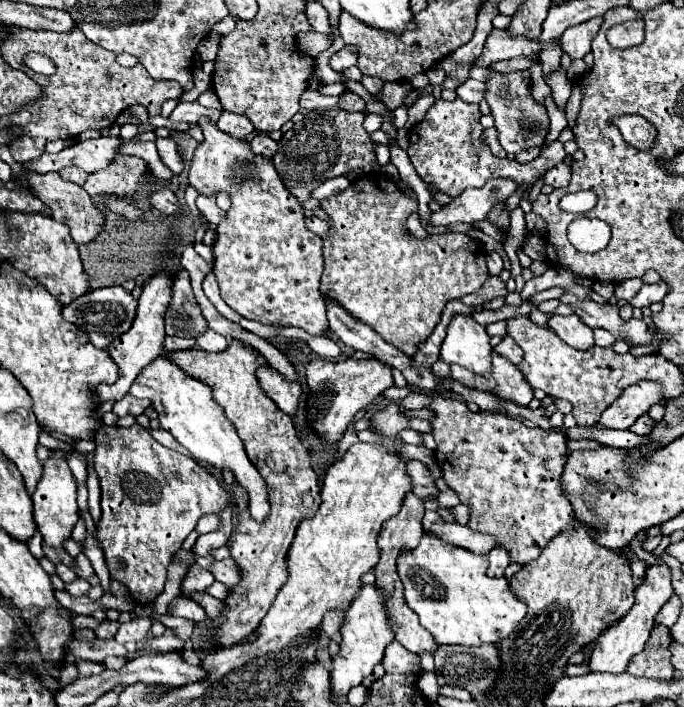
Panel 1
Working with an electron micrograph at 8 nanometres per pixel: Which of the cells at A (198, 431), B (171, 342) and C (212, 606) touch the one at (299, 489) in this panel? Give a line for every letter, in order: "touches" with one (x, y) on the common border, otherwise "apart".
A: touches (238, 436)
B: touches (181, 348)
C: touches (220, 613)

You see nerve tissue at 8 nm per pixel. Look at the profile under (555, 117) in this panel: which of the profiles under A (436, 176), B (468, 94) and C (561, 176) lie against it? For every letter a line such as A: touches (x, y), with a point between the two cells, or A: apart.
A: touches (550, 143)
B: apart
C: apart

